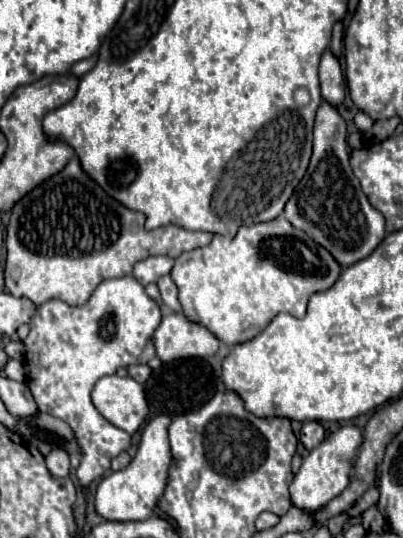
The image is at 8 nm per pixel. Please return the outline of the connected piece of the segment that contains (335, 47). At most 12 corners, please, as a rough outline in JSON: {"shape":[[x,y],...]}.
{"shape":[[336,21],[332,31],[332,45],[336,57],[342,51],[344,23]]}

